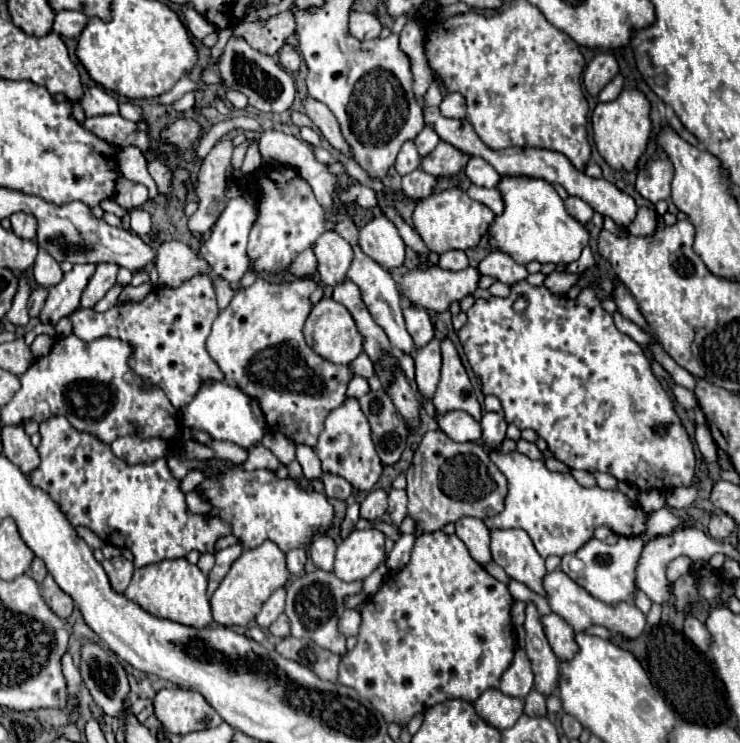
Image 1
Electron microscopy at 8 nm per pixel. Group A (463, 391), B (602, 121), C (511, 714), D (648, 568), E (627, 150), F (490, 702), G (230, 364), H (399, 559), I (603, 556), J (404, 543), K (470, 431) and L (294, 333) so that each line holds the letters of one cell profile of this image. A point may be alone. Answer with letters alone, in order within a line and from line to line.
A
B E
C F
D
G L
H J
I
K

